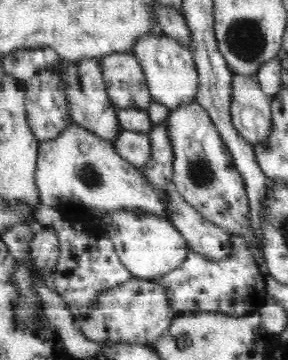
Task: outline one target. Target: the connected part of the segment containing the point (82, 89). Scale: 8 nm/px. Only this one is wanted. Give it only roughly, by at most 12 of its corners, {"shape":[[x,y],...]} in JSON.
{"shape":[[98,60],[69,62],[71,121],[113,142],[122,131]]}

